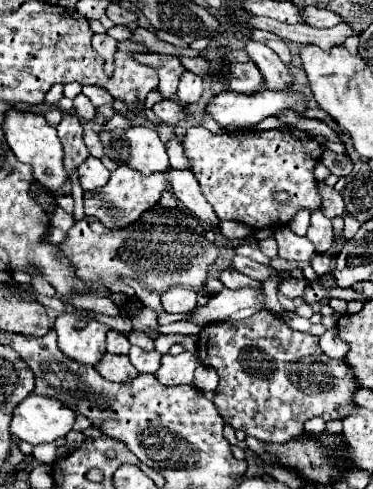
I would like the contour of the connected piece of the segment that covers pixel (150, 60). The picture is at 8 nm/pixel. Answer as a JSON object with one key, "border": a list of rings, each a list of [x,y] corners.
{"border":[[[147,53],[147,55],[139,55],[139,61],[157,69],[157,73],[159,73],[159,91],[163,93],[163,97],[173,99],[175,93],[177,93],[177,83],[181,79],[179,59],[169,57],[169,55]]]}

